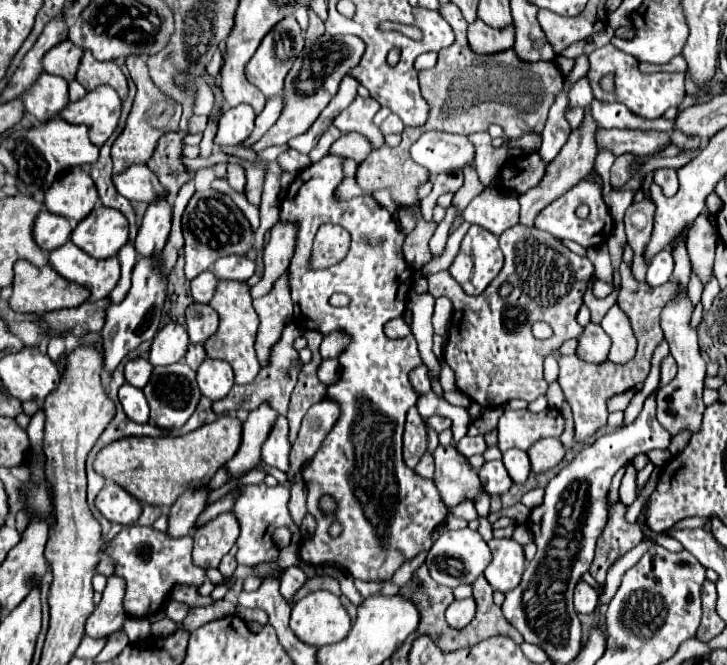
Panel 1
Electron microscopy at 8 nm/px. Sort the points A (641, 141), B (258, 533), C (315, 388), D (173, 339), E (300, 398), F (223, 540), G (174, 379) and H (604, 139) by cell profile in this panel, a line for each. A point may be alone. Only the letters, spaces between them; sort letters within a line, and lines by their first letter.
A H
B
C E
D
F
G

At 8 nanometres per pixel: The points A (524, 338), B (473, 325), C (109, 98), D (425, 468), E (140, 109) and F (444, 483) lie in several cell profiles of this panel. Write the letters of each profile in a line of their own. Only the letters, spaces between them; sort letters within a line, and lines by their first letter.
A B
C
D
E
F

